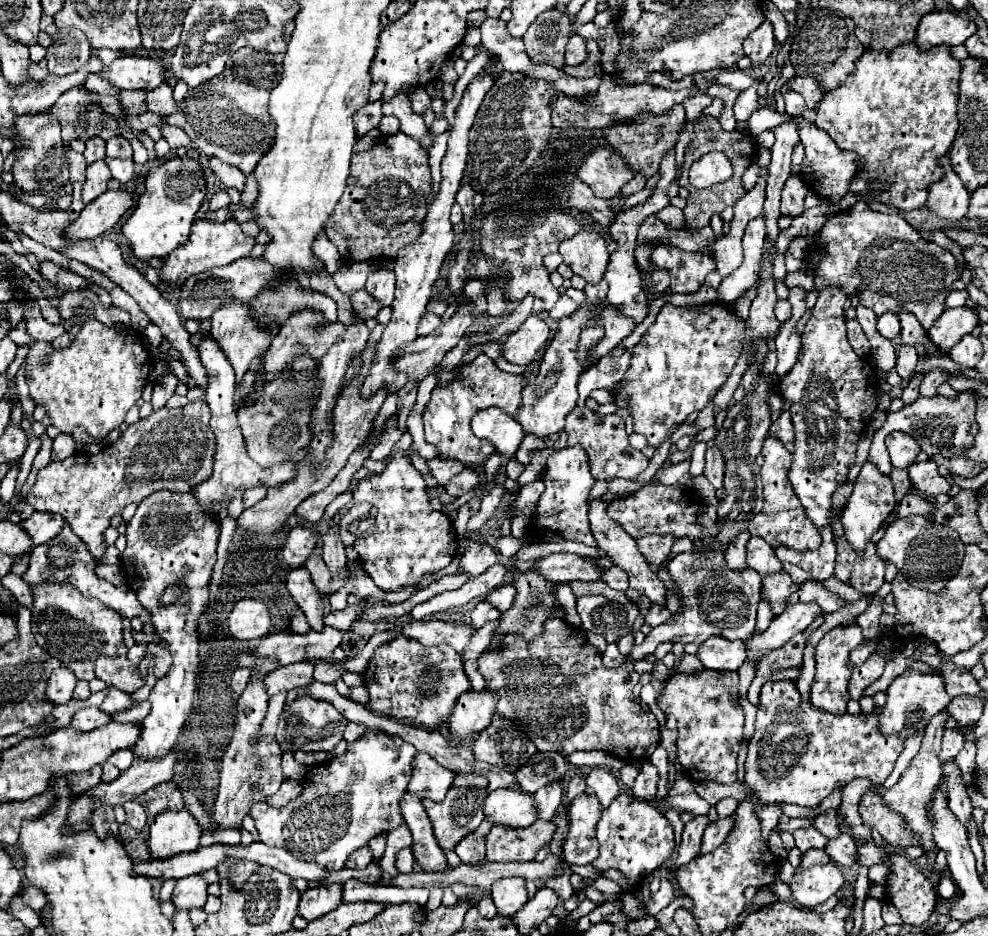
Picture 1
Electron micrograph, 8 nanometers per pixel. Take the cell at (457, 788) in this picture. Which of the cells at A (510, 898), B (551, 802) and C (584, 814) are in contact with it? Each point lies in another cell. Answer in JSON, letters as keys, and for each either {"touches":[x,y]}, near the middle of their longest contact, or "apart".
{"A":"apart","B":"apart","C":"apart"}

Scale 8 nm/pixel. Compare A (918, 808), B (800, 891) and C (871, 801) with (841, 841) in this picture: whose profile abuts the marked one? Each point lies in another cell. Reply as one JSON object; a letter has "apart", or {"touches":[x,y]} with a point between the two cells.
{"A":"apart","B":{"touches":[837,865]},"C":"apart"}

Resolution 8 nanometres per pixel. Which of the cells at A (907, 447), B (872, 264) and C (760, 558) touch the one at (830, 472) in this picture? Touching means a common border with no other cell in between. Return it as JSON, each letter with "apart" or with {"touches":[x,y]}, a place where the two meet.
{"A":"apart","B":{"touches":[836,287]},"C":{"touches":[776,554]}}

